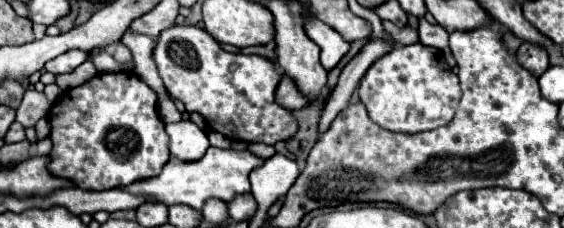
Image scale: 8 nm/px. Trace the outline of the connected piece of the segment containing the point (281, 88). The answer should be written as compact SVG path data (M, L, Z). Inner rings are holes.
M282 76L280 84L276 86L276 102L288 110L298 110L308 104L308 98L296 90L296 84L288 76Z

